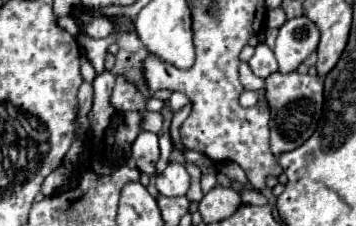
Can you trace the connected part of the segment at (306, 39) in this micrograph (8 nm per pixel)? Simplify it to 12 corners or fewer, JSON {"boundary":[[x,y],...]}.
{"boundary":[[309,17],[285,21],[275,43],[279,73],[297,67],[319,45]]}

